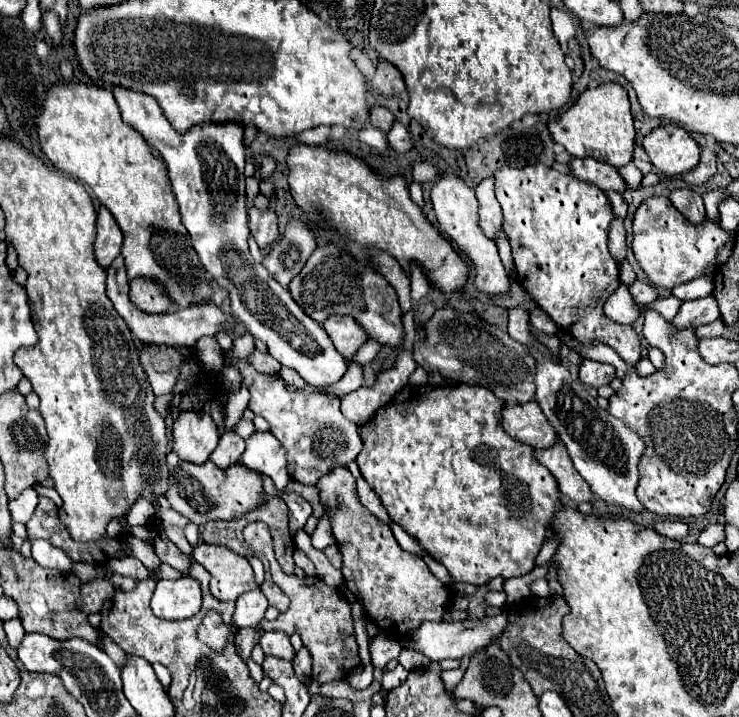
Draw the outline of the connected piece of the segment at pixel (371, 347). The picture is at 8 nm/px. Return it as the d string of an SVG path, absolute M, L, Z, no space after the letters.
M367 340L357 352L355 352L355 356L351 356L351 358L347 358L345 362L347 362L347 366L351 366L351 364L359 364L359 366L365 366L365 364L369 364L375 356L377 356L377 352L379 352L379 344L375 344L373 340Z

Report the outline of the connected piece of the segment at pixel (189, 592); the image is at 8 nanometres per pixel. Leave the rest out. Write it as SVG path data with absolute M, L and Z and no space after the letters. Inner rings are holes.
M191 576L157 582L151 598L151 610L157 618L185 620L201 610L201 584Z

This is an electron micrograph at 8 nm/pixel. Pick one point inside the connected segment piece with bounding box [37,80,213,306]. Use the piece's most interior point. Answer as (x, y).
(80, 129)

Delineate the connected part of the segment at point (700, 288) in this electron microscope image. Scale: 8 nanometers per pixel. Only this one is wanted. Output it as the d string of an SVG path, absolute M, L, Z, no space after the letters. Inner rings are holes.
M695 278L691 282L685 282L685 284L679 284L671 290L673 296L677 296L679 300L693 300L693 298L703 298L707 294L713 292L713 284L711 284L711 278Z

